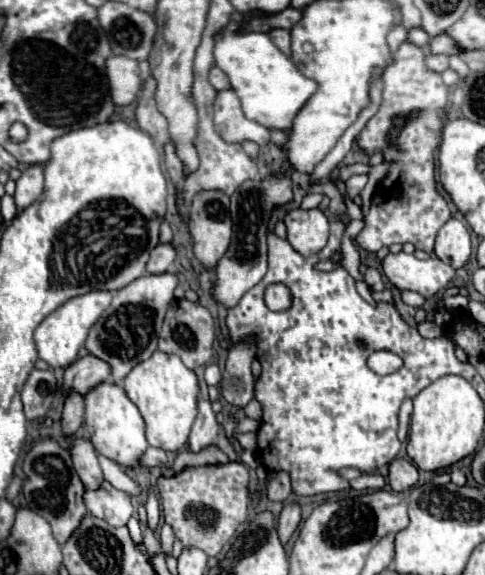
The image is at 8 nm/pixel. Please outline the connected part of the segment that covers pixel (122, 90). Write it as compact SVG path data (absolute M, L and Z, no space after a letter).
M112 54L106 62L106 74L110 84L110 94L114 104L132 104L142 90L142 78L138 62L132 58Z

